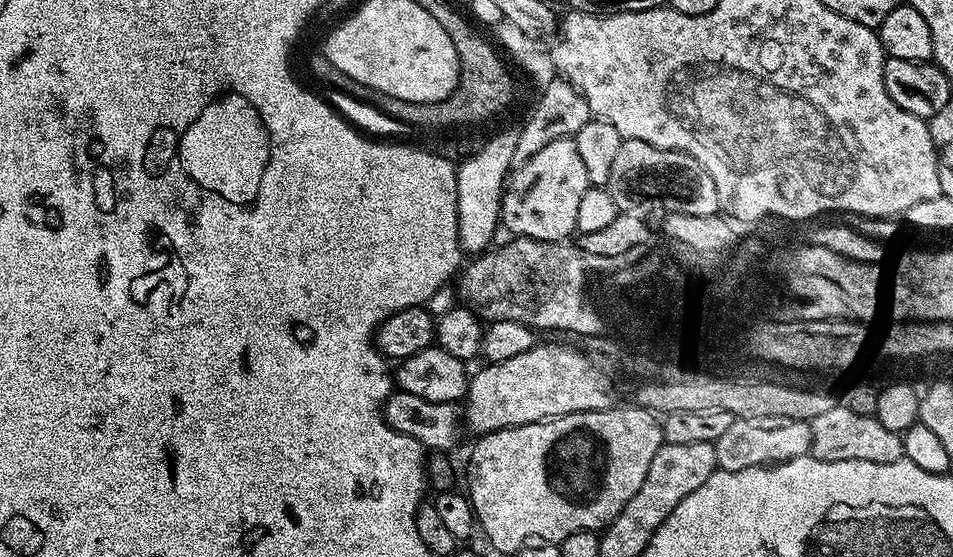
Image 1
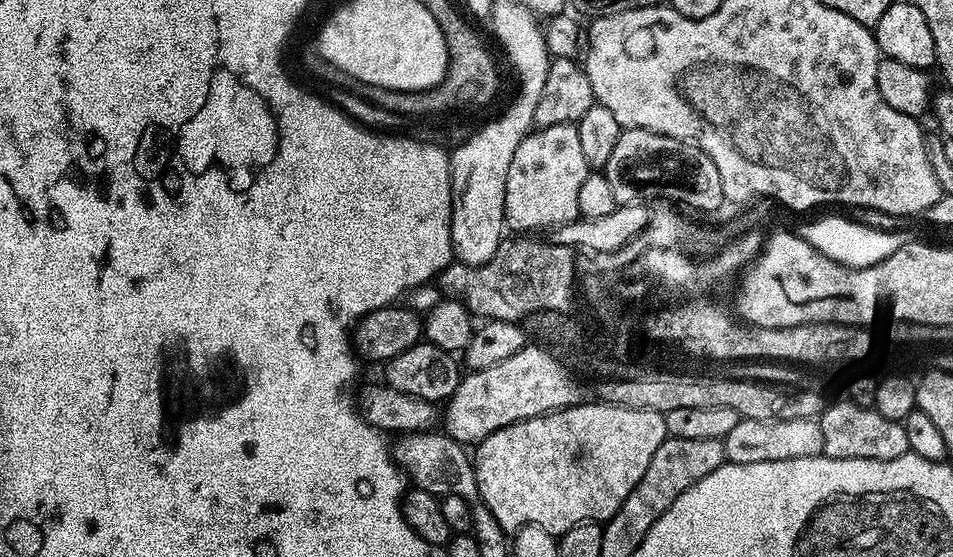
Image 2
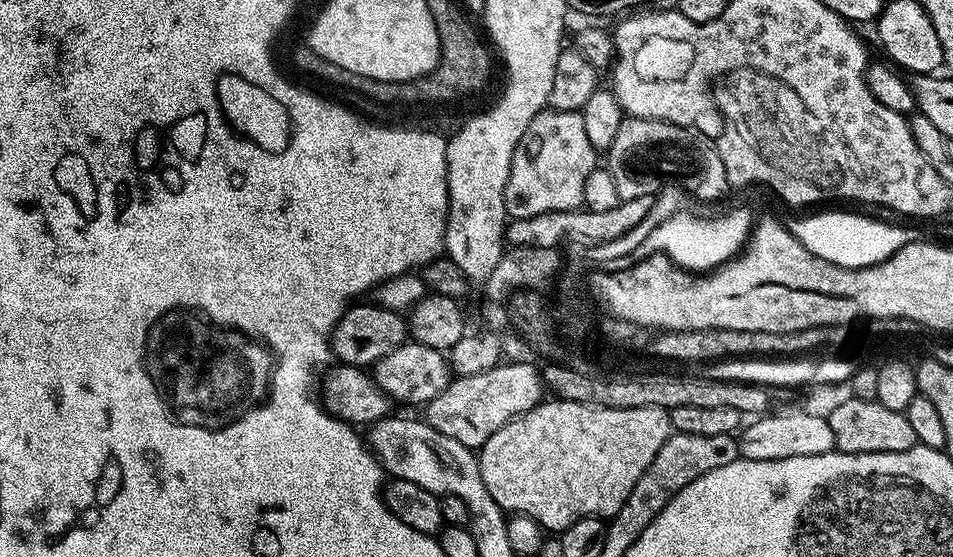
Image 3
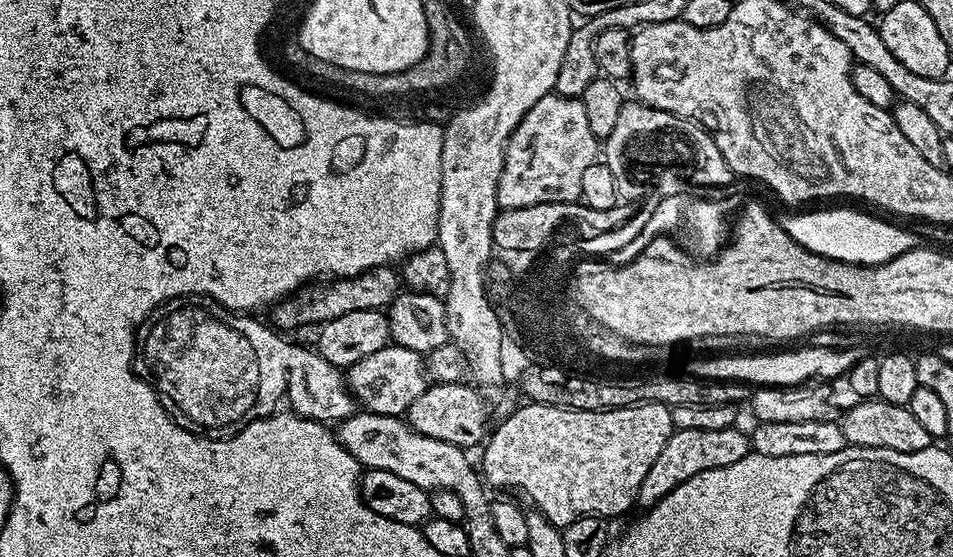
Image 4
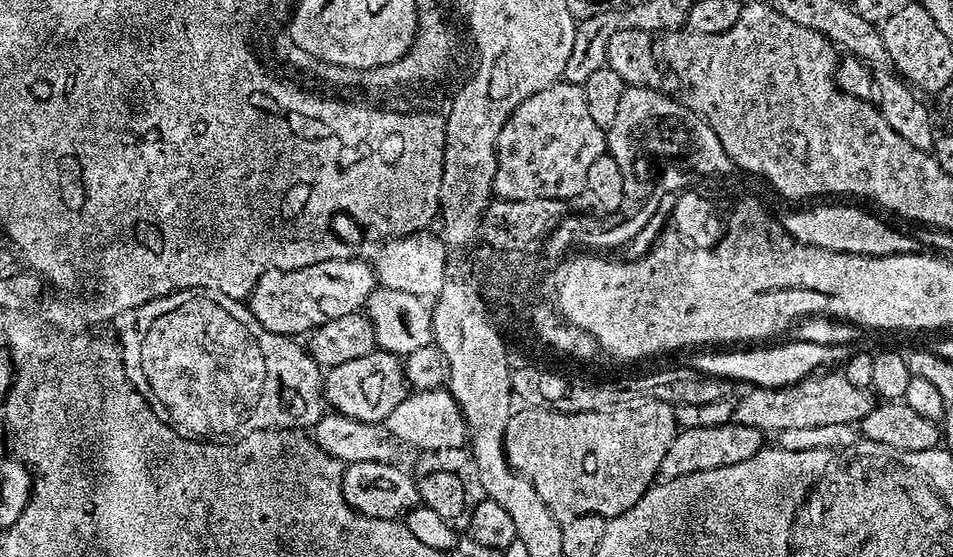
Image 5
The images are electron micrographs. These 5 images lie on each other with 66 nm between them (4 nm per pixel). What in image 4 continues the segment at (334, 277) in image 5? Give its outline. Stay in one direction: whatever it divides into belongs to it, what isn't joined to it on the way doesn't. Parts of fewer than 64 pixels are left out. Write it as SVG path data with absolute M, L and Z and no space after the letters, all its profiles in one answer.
M380 265L361 272L357 276L337 277L329 282L322 282L318 290L309 287L297 291L295 295L284 298L271 309L271 323L277 329L291 332L300 326L313 324L318 326L326 321L341 317L350 310L383 309L391 304L402 288L399 271L391 265Z

